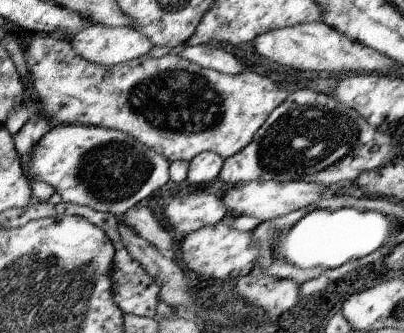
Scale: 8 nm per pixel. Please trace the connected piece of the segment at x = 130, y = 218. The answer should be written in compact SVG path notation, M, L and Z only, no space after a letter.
M134 205L124 215L120 215L118 221L122 221L122 225L126 225L126 227L132 227L138 237L152 243L156 249L160 249L160 253L170 255L170 249L174 245L172 233L164 231L164 227L156 221L156 217L152 215L152 211L148 207Z

